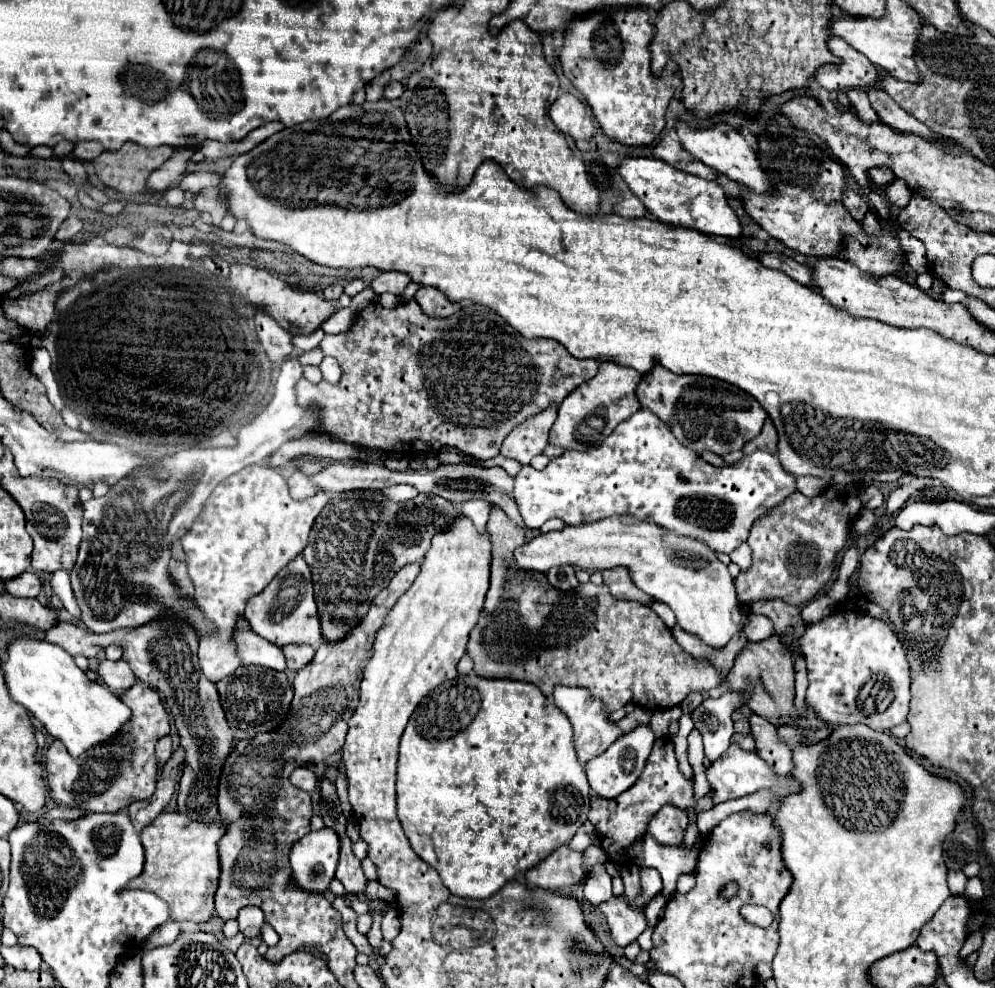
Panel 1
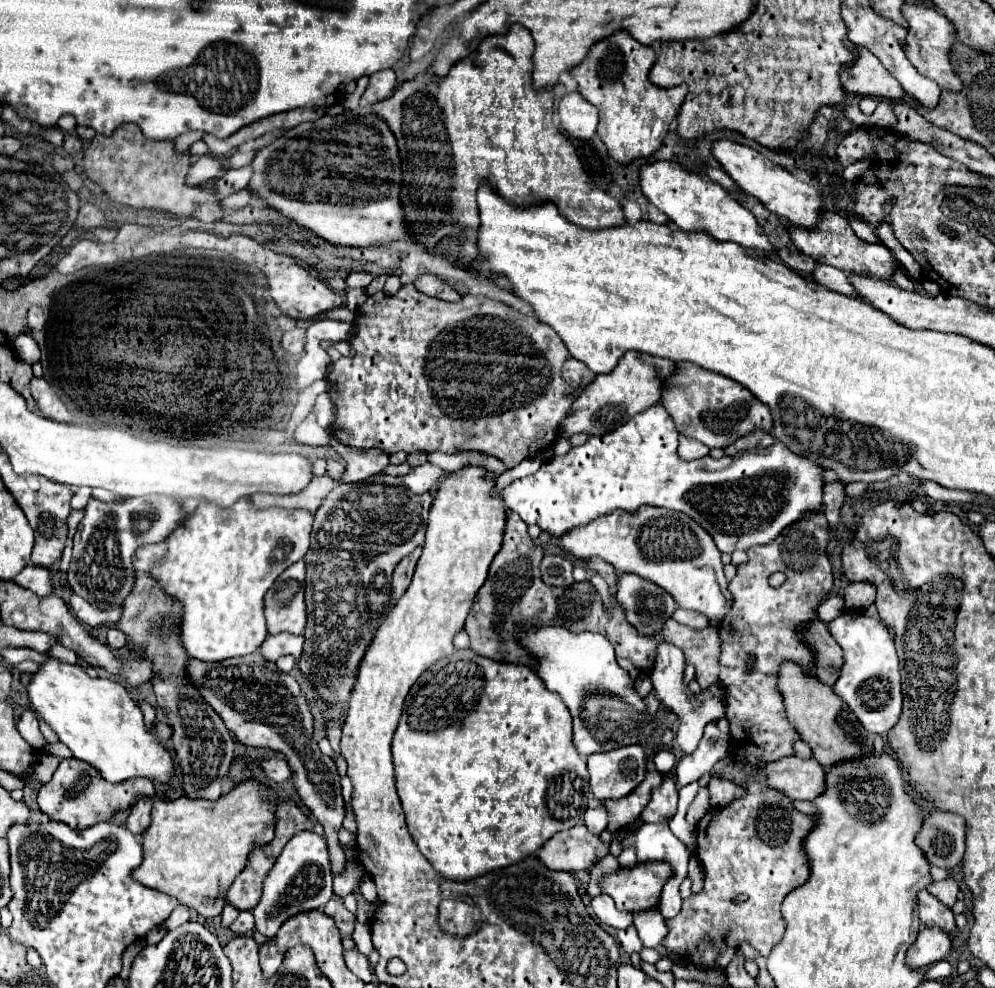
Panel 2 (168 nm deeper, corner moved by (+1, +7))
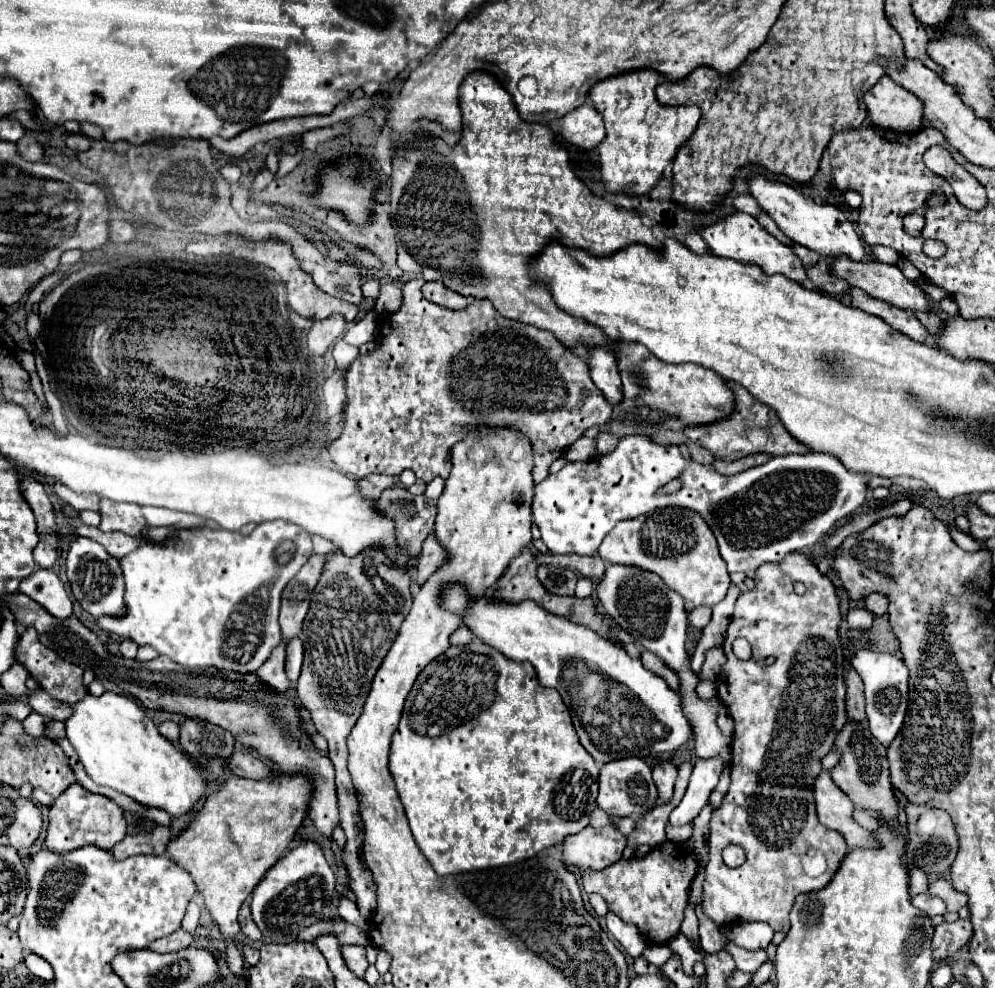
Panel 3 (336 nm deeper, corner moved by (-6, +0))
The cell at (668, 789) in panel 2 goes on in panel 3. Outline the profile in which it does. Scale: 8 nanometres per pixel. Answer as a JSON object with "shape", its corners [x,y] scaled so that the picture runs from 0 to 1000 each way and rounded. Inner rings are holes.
{"shape":[[[664,770],[664,772],[656,774],[656,790],[658,790],[660,801],[662,801],[662,809],[660,809],[662,815],[666,815],[674,809],[678,786],[680,786],[680,776],[676,772]]]}

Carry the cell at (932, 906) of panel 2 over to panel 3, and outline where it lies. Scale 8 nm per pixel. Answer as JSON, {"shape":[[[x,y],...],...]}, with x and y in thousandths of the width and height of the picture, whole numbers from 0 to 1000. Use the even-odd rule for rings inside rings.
{"shape":[[[926,904],[926,906],[920,906],[920,908],[916,910],[916,914],[918,914],[922,920],[930,922],[934,928],[940,928],[940,926],[948,926],[948,924],[952,922],[950,914],[948,914],[944,908],[938,908],[938,906],[934,906],[934,904]]]}

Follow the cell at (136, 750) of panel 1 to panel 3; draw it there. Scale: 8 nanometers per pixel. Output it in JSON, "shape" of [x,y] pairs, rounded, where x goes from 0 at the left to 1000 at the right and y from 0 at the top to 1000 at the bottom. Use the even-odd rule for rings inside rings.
{"shape":[[[75,793],[67,801],[63,801],[49,819],[45,857],[49,861],[59,861],[59,863],[75,861],[77,857],[85,857],[85,855],[95,855],[110,861],[116,853],[120,853],[128,845],[128,837],[130,831],[126,829],[126,821],[116,811],[91,803]]]}

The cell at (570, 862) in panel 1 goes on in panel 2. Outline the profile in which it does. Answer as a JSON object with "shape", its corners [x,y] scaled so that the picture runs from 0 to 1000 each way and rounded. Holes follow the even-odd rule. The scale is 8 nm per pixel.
{"shape":[[[585,834],[569,842],[557,844],[543,860],[541,868],[553,881],[567,881],[579,885],[583,881],[593,881],[611,864],[611,856],[597,844],[593,844]]]}

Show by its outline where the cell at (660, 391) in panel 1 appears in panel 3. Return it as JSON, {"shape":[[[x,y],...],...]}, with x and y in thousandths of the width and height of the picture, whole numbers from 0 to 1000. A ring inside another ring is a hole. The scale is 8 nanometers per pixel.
{"shape":[[[733,388],[739,396],[739,418],[725,428],[719,430],[711,430],[711,432],[690,432],[688,440],[690,444],[694,444],[696,448],[705,448],[705,452],[709,452],[711,456],[717,459],[719,465],[729,465],[729,467],[737,467],[737,465],[745,465],[749,461],[757,461],[757,459],[771,459],[775,463],[781,461],[793,461],[793,459],[813,459],[813,454],[803,448],[783,426],[783,422],[779,420],[779,416],[775,412],[771,412],[769,408],[757,404],[757,400],[753,400],[753,396],[749,396],[749,392],[743,392],[741,388]]]}

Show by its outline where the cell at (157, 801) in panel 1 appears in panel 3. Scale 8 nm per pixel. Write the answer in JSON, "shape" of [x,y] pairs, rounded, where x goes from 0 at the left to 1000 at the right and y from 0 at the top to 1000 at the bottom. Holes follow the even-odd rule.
{"shape":[[[158,835],[154,841],[138,841],[134,845],[128,845],[122,853],[118,853],[112,863],[118,869],[134,867],[134,865],[164,865],[168,861],[168,855],[172,851],[172,843],[168,837]]]}

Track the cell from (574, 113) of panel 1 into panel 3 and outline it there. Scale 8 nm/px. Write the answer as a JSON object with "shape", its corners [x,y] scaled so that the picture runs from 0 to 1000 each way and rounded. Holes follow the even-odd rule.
{"shape":[[[588,104],[566,118],[564,137],[574,147],[580,147],[584,151],[596,151],[608,139],[606,118],[592,104]]]}

